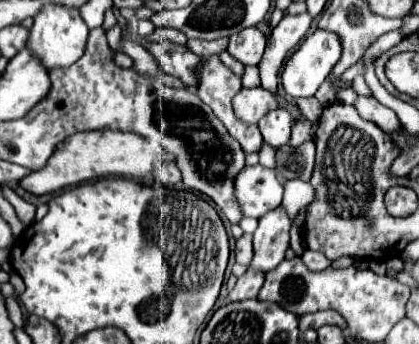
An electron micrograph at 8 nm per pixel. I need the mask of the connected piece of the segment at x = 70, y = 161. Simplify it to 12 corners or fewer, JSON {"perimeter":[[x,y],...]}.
{"perimeter":[[123,131],[59,143],[19,185],[45,195],[81,181],[153,173],[157,149]]}

